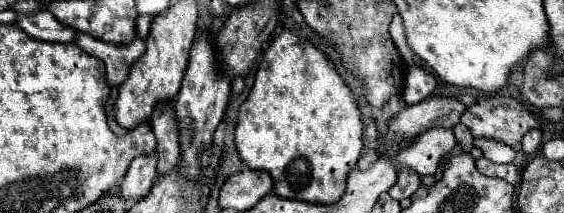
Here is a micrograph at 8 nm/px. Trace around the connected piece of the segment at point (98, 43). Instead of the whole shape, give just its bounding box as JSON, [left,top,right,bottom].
[75,33,143,87]

